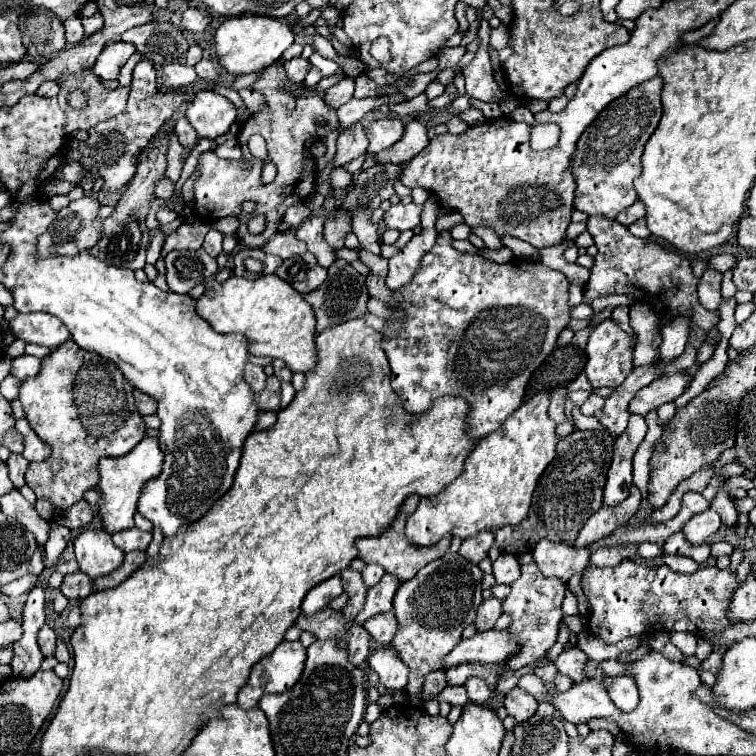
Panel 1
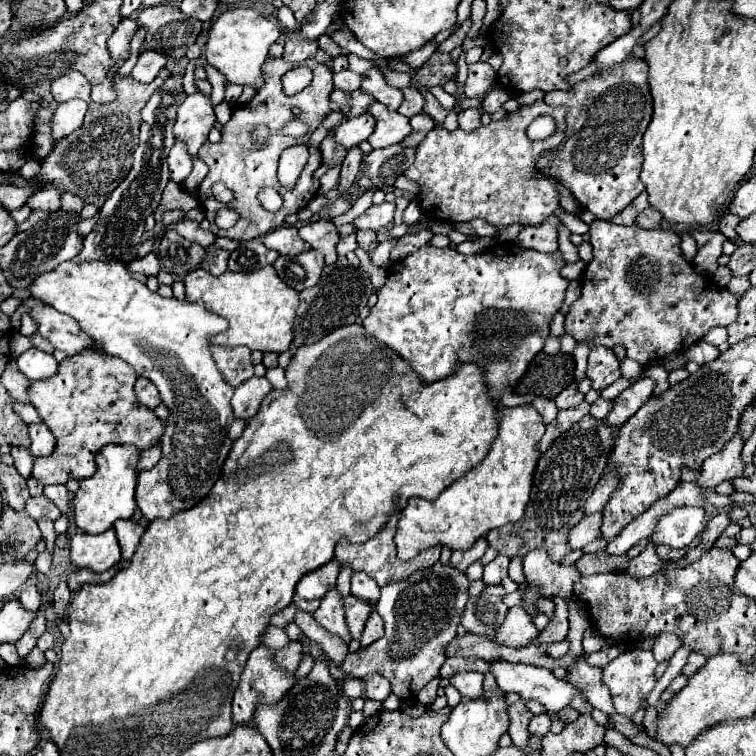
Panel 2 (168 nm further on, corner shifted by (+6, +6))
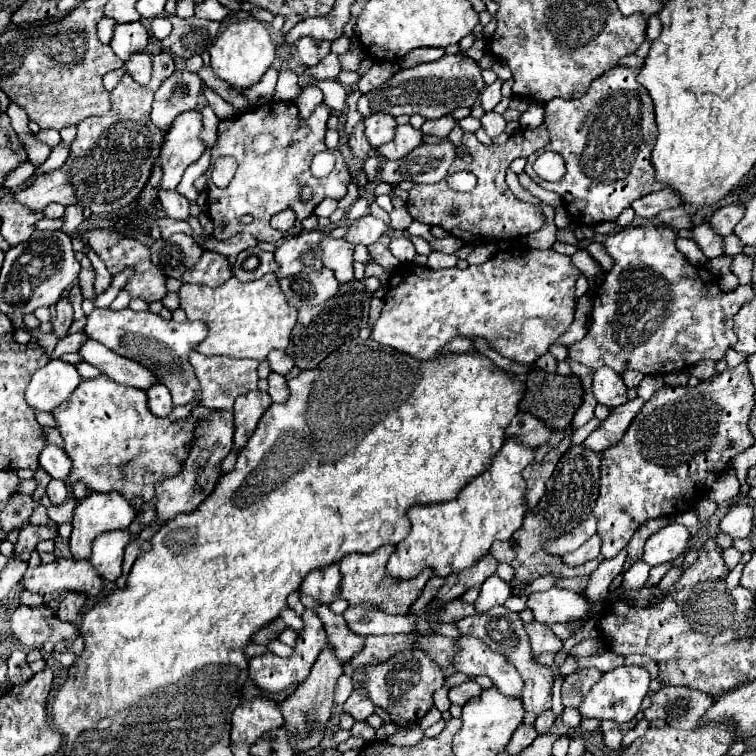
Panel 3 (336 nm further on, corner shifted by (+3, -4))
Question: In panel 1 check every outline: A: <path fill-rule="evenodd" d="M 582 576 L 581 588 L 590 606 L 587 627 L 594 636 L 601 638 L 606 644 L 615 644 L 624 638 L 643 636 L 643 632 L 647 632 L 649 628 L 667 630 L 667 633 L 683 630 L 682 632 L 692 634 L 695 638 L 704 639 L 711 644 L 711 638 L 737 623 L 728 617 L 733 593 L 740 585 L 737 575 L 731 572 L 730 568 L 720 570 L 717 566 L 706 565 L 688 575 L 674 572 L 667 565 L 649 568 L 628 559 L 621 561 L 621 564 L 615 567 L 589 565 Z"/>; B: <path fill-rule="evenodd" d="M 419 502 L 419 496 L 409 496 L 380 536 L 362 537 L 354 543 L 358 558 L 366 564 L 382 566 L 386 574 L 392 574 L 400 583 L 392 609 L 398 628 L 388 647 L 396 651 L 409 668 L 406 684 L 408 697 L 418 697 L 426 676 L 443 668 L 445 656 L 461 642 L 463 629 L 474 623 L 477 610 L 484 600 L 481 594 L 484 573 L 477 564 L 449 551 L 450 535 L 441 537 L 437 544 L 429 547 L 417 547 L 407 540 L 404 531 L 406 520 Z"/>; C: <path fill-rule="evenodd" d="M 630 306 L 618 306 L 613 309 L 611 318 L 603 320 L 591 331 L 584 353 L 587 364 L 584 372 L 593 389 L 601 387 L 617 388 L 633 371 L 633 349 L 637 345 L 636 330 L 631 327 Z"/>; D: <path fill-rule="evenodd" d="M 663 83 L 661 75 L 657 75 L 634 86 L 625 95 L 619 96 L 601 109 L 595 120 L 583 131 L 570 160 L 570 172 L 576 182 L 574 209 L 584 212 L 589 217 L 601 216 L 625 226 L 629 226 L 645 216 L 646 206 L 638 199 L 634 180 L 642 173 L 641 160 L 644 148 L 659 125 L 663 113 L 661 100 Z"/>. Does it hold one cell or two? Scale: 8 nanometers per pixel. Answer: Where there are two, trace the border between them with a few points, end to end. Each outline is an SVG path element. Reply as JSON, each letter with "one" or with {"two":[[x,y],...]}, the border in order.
{"A":"one","B":{"two":[[448,551],[440,557],[433,559],[400,583]]},"C":{"two":[[610,319],[630,337],[633,347]]},"D":{"two":[[638,199],[623,209],[615,217],[616,220]]}}

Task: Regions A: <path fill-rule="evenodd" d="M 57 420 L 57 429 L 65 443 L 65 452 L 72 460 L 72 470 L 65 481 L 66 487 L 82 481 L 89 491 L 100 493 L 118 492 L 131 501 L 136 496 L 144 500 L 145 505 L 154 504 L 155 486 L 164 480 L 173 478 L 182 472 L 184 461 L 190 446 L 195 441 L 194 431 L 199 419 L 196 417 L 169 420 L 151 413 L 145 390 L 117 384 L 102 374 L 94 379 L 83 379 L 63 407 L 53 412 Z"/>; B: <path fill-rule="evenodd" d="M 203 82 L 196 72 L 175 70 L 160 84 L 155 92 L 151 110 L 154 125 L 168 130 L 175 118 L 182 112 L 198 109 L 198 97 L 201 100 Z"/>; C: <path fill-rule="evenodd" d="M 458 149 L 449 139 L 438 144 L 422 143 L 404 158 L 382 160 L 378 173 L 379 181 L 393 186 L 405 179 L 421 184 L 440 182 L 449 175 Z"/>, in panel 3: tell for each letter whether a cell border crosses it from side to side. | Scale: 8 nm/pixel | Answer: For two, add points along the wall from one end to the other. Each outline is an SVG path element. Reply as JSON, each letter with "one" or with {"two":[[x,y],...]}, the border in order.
{"A":"one","B":"one","C":"one"}

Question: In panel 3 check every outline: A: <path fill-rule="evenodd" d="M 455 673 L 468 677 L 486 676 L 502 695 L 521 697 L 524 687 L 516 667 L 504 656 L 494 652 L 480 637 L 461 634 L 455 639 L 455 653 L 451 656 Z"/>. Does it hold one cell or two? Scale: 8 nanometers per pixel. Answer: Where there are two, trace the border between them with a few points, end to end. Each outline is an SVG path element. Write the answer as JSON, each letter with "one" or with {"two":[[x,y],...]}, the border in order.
{"A":"one"}

